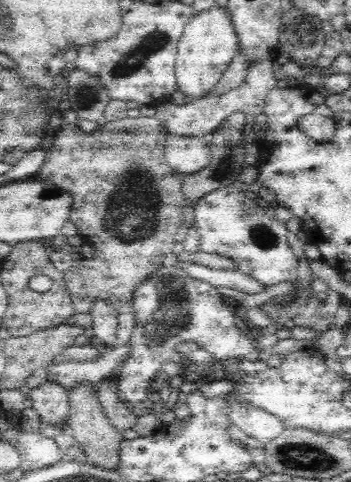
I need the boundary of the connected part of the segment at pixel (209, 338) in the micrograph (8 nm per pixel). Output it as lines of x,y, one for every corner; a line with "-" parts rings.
163,265
150,276
150,280
138,286
132,308
138,319
129,340
132,353
116,373
119,397
128,405
146,400
148,381
158,375
162,364
173,358
176,345
183,340
196,342
218,361
253,357
251,334
244,329
238,310
218,293
214,285
196,280
175,266

